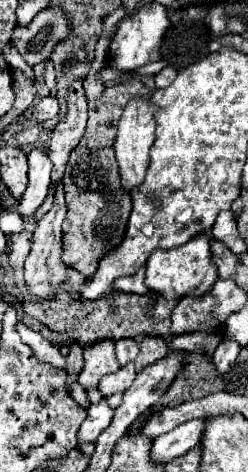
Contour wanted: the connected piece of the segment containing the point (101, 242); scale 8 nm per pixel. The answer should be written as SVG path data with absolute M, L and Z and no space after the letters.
M130 79L124 83L118 83L114 87L108 87L102 97L88 101L88 125L86 133L80 139L78 147L70 153L70 161L66 165L64 173L64 191L66 191L66 219L62 223L62 237L64 237L64 263L84 277L92 277L98 259L106 255L110 249L118 247L124 229L130 217L130 195L120 185L118 175L118 163L114 157L114 139L118 121L122 117L122 111L126 103L132 97L152 97L152 89L148 89L144 83Z

